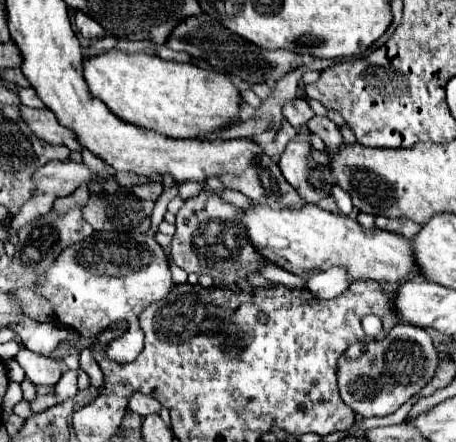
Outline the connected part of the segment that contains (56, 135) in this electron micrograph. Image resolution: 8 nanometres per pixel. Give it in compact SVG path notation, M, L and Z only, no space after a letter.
M20 105L20 117L28 123L32 133L44 139L46 143L66 145L72 151L82 151L82 145L76 139L76 135L70 129L62 127L50 109L32 109L26 105Z

